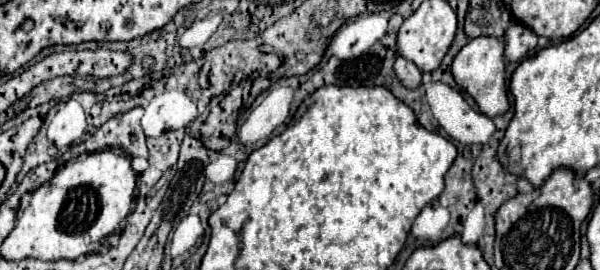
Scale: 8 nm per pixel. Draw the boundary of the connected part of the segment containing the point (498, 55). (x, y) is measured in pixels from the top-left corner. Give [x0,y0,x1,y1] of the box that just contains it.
[452,36,510,118]

